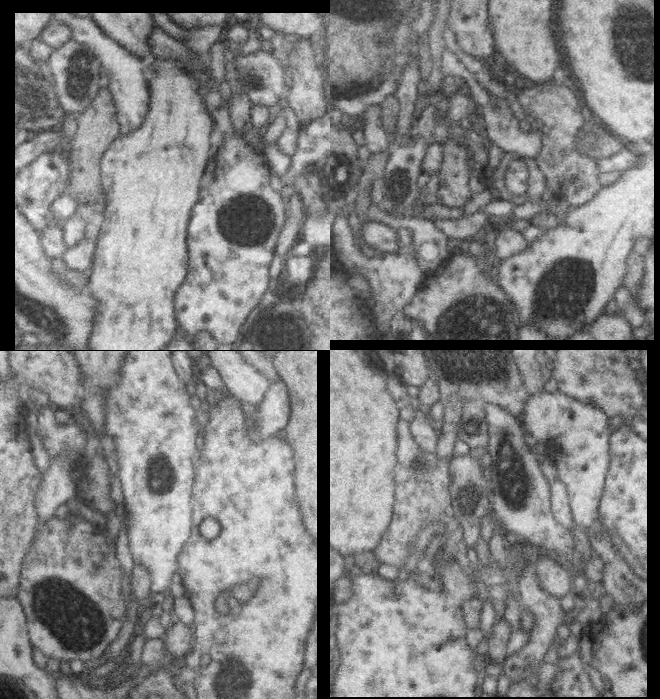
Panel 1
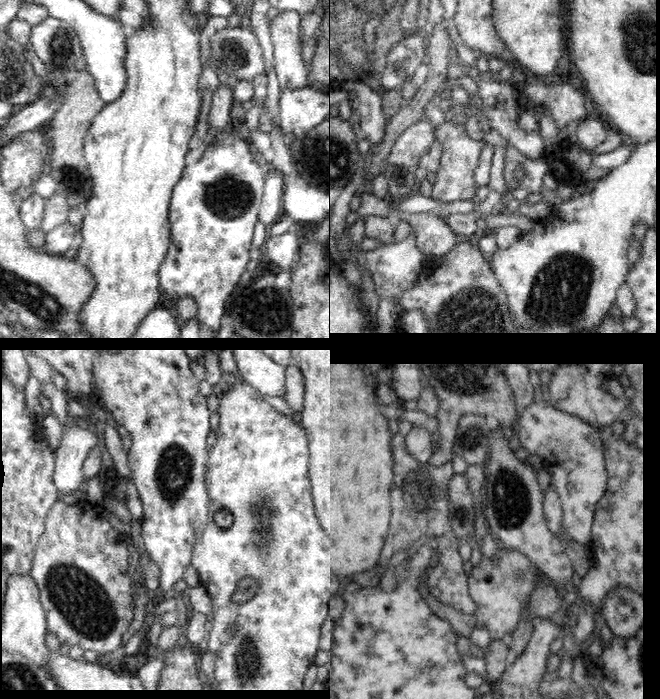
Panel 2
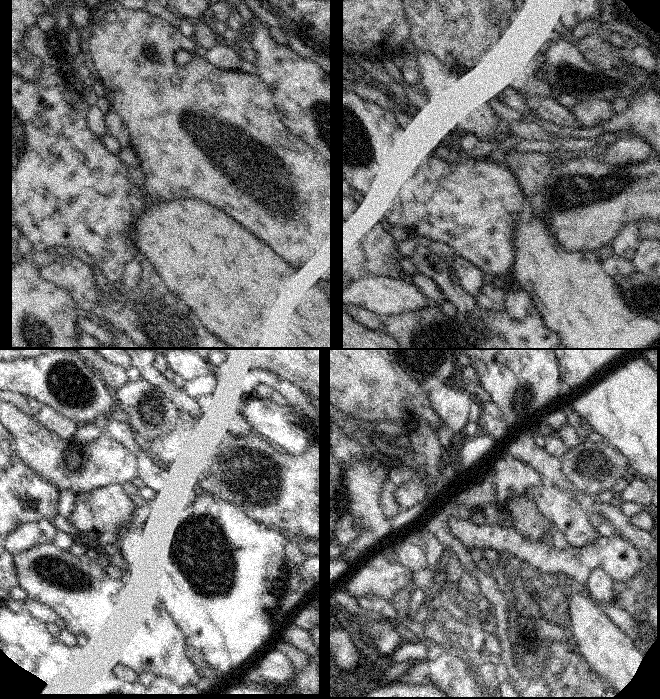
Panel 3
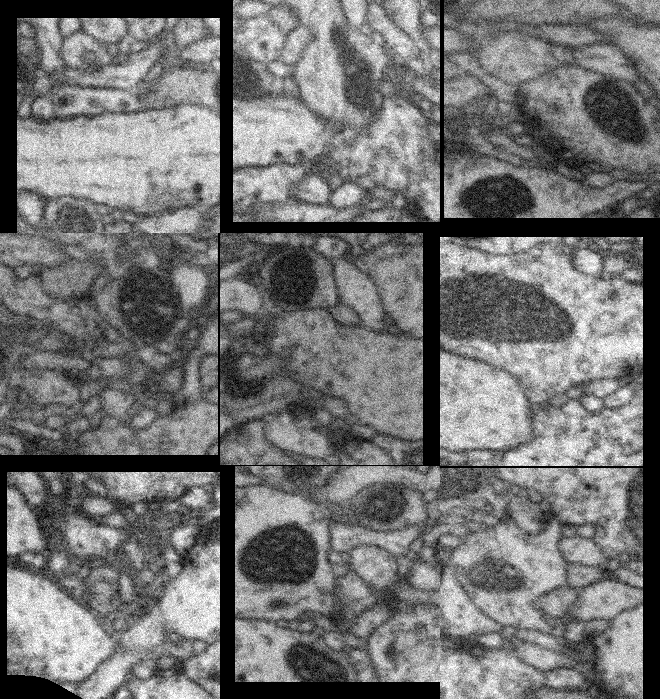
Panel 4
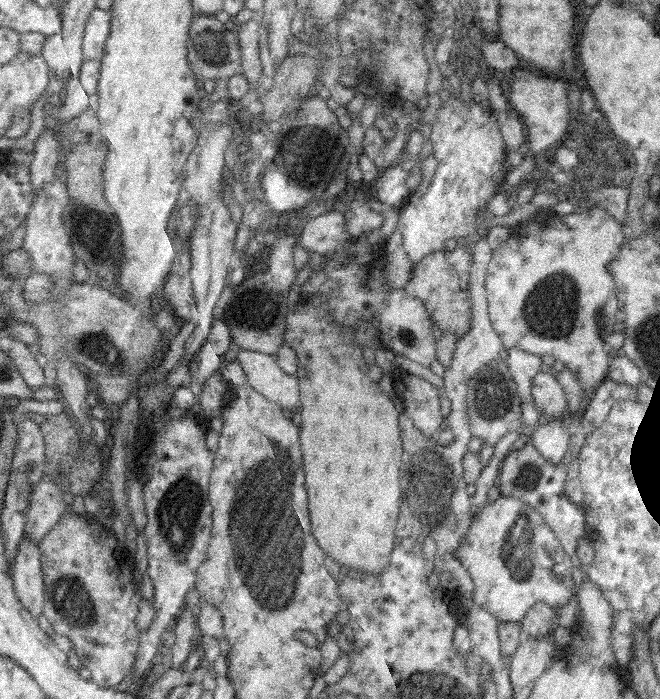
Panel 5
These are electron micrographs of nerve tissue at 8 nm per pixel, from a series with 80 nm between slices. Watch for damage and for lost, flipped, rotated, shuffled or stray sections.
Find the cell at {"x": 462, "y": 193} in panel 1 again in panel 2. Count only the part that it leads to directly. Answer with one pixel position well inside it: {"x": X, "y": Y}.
{"x": 453, "y": 182}

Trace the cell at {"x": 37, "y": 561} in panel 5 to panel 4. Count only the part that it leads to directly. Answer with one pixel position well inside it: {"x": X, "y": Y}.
{"x": 608, "y": 61}

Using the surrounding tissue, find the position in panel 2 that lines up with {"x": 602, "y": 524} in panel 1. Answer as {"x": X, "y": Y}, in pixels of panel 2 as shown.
{"x": 598, "y": 540}

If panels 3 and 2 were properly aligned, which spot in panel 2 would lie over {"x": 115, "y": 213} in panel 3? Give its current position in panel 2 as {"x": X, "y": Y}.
{"x": 372, "y": 601}

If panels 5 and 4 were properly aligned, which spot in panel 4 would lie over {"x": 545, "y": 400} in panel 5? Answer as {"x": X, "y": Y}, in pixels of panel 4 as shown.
{"x": 376, "y": 560}

